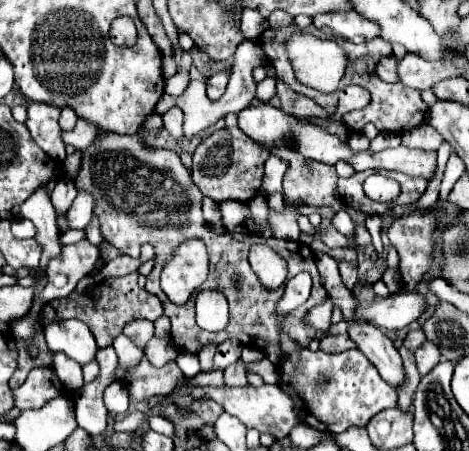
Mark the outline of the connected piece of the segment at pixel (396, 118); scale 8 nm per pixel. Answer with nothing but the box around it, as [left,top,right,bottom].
[341,37,427,133]

